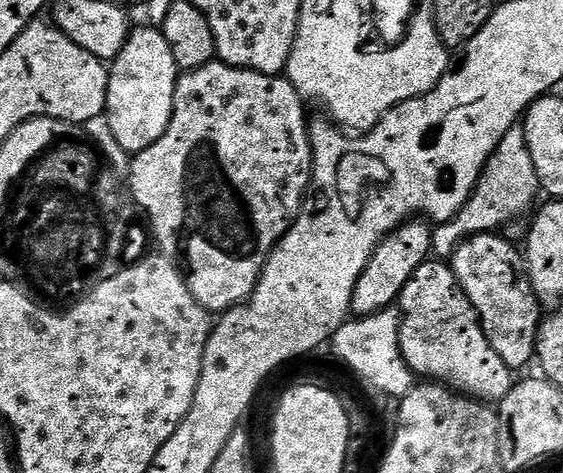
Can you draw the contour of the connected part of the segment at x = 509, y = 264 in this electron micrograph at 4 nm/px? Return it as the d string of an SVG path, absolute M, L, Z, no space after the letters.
M489 233L486 235L475 235L468 239L453 253L450 266L460 287L466 293L466 297L472 302L476 309L476 316L480 318L482 329L498 357L506 361L506 365L513 369L524 367L528 362L533 362L536 355L536 336L540 334L542 322L542 304L536 298L536 291L528 276L526 259L523 254L516 252L517 244L505 238L500 233Z

